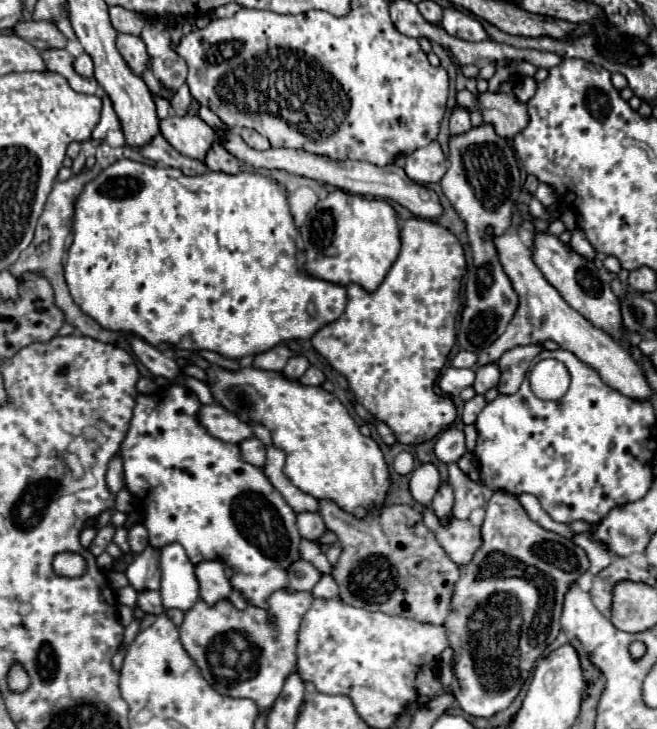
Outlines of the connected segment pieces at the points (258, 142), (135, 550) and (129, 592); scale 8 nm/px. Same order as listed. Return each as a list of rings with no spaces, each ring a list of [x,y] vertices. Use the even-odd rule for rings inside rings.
[[[243,128],[243,130],[239,130],[239,136],[243,138],[243,142],[249,146],[249,148],[255,148],[255,150],[269,150],[271,148],[271,144],[267,142],[267,138],[263,138],[259,132],[255,132],[255,130],[247,130],[247,128]]]
[[[135,524],[129,534],[127,534],[127,540],[129,540],[129,548],[131,548],[131,554],[141,554],[145,548],[147,548],[147,530],[141,526],[141,524]]]
[[[130,585],[117,590],[116,598],[121,605],[129,606],[133,610],[137,608],[137,592]]]

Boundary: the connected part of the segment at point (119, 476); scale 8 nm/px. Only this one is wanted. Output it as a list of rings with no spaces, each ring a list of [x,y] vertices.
[[[113,458],[109,462],[109,470],[107,470],[107,488],[117,494],[119,490],[123,490],[125,482],[123,482],[123,462],[121,458]]]

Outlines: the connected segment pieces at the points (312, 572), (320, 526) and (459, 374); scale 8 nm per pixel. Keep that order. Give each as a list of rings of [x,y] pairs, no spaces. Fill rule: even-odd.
[[[305,560],[295,562],[289,568],[289,574],[291,574],[291,588],[295,588],[297,592],[311,592],[321,578],[321,574]]]
[[[317,512],[299,514],[297,516],[297,528],[299,528],[301,538],[311,540],[311,542],[319,542],[321,536],[325,536],[325,532],[327,532],[327,526]]]
[[[447,368],[439,378],[439,388],[447,396],[457,396],[463,388],[471,386],[475,380],[473,370],[461,370],[461,368]]]

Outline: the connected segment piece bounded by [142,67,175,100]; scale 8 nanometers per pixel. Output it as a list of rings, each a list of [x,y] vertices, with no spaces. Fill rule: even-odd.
[[[147,68],[142,75],[142,79],[144,77],[144,82],[147,84],[149,90],[151,90],[151,94],[155,94],[155,96],[161,96],[161,98],[167,98],[167,100],[171,100],[171,96],[175,94],[175,92],[171,92],[171,90],[167,90],[155,76],[151,72],[151,68]]]

